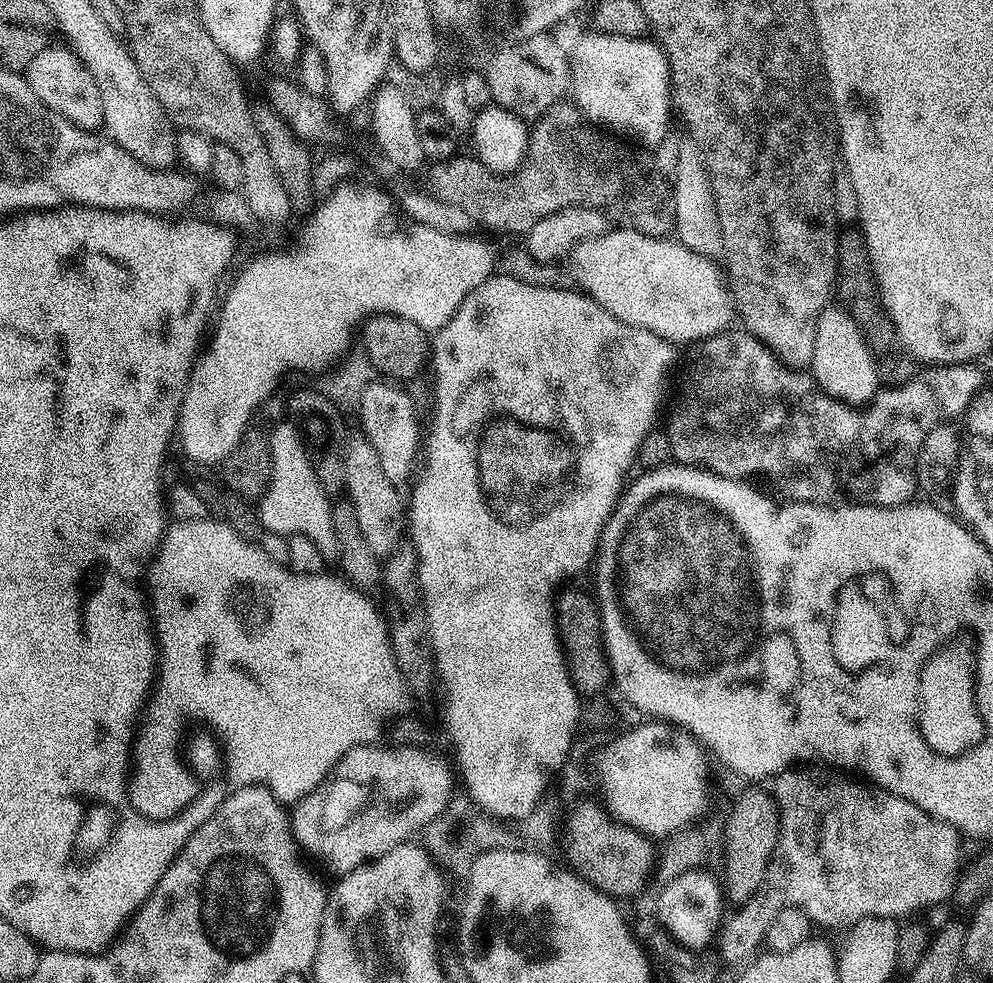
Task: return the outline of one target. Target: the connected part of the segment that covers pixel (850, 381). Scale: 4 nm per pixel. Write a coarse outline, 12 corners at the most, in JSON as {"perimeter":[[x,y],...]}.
{"perimeter":[[825,308],[810,369],[820,389],[863,406],[881,387],[852,315]]}

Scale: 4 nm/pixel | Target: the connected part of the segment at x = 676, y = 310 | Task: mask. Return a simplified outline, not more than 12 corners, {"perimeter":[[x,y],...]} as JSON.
{"perimeter":[[616,226],[570,253],[618,322],[674,346],[725,331],[721,269]]}

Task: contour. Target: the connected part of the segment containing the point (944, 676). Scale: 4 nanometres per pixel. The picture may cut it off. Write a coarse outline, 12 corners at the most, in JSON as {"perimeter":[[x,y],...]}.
{"perimeter":[[972,646],[925,659],[918,718],[940,756],[976,740]]}

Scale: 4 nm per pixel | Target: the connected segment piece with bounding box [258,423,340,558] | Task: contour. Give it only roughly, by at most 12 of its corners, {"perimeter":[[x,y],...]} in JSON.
{"perimeter":[[301,429],[270,432],[261,529],[339,557],[333,501]]}

